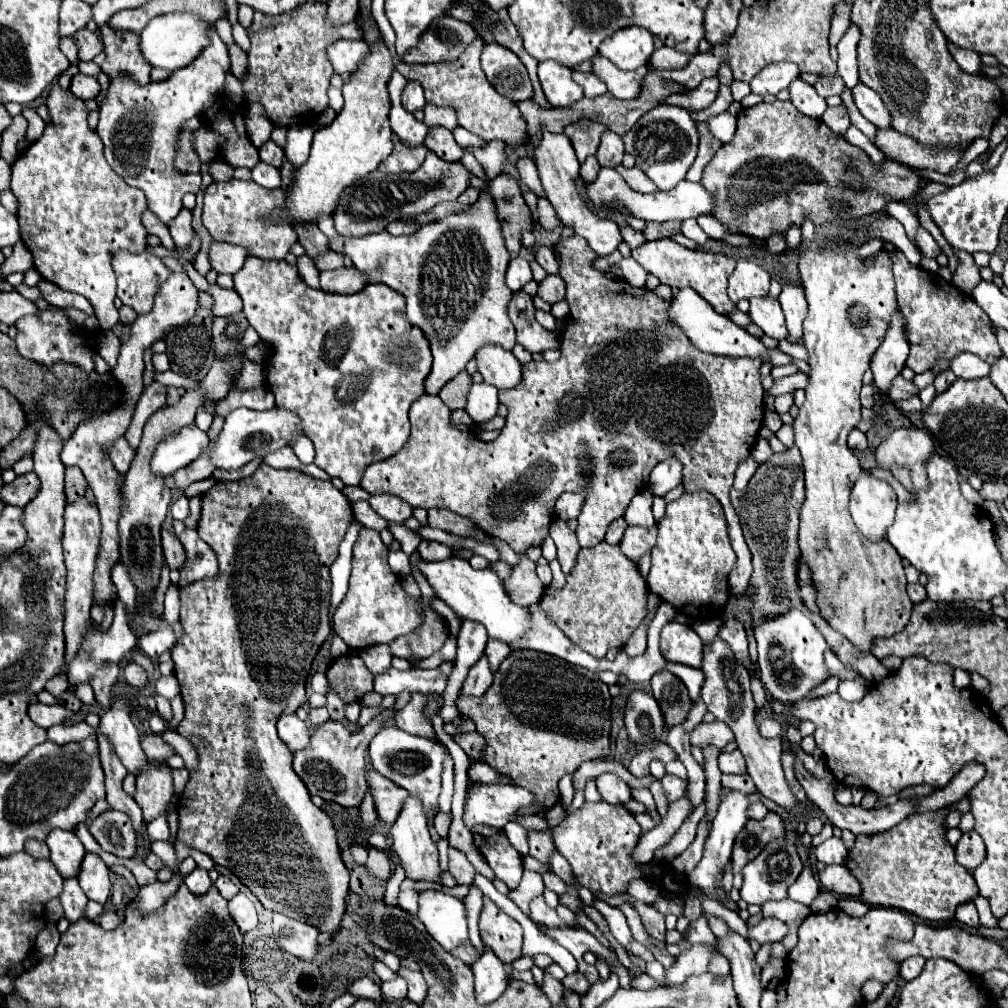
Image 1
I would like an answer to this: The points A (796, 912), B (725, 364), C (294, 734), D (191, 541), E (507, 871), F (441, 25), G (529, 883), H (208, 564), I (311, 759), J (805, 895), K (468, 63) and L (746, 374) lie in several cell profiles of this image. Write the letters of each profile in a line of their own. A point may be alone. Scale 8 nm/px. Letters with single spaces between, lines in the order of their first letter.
A
B L
C
D H
E
F
G
I
J
K

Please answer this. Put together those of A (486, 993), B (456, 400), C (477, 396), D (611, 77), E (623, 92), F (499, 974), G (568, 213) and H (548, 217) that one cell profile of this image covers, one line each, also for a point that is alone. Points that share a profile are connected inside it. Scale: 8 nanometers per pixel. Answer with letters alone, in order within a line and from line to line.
A F
B
C
D E
G
H

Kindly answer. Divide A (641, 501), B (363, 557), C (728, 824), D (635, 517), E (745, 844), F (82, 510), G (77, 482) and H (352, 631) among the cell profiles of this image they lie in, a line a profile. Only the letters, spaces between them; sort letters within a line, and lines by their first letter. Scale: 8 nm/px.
A D
B H
C
E
F
G

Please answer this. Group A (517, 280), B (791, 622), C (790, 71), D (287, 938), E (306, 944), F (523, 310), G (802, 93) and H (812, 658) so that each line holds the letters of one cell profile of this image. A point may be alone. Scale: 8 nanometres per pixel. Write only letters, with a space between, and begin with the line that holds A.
A
B H
C
D E
F
G

